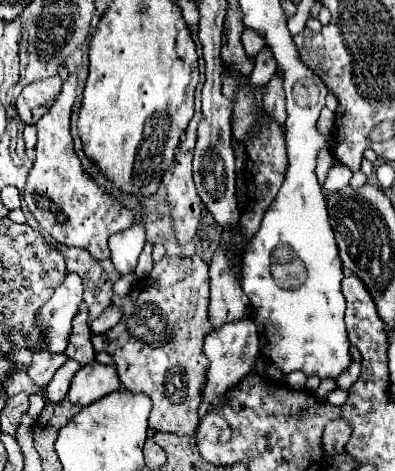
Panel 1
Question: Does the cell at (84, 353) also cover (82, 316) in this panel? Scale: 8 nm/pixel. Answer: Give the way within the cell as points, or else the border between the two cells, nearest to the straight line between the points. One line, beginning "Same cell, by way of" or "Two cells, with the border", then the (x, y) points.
Same cell, by way of (85, 335)

